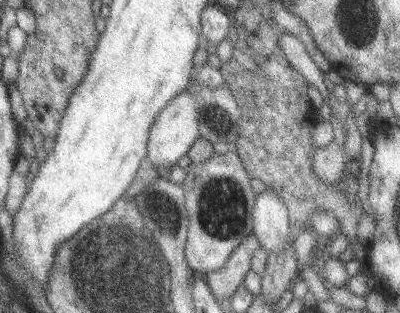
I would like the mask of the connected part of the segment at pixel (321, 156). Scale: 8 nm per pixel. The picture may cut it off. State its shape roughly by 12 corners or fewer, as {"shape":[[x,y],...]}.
{"shape":[[314,149],[311,167],[324,184],[343,181],[344,150]]}

